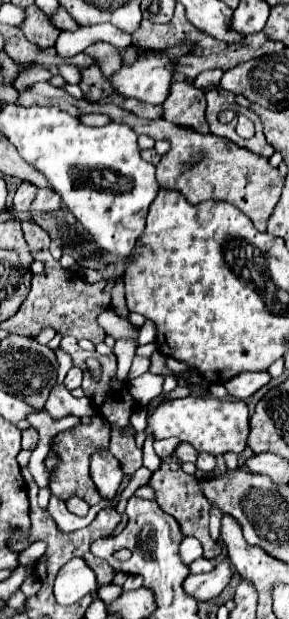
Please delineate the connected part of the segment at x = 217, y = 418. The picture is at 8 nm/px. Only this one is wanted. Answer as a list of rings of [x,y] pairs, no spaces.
[[[184,397],[162,401],[150,415],[144,435],[154,435],[154,441],[176,437],[184,443],[190,443],[196,451],[220,455],[226,451],[240,453],[246,447],[248,431],[248,407],[244,401],[220,401],[216,397]]]

